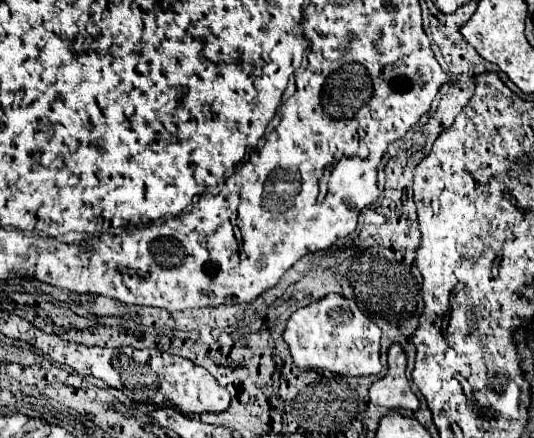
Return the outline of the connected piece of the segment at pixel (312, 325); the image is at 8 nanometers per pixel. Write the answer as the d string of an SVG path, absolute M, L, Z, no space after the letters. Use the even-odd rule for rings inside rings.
M340 294L298 308L286 324L284 340L290 346L294 364L300 368L326 368L340 376L370 376L380 372L380 328L368 318L354 300Z

